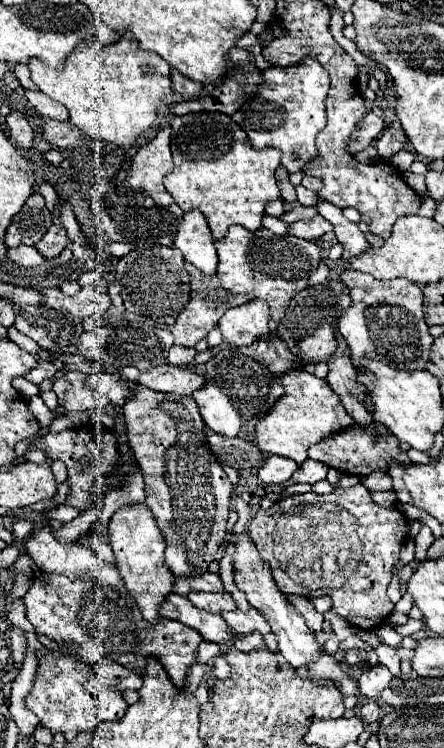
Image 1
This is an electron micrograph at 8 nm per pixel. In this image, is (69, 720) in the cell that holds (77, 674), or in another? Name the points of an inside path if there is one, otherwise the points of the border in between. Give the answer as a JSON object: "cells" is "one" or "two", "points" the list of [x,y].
{"cells":"one","points":[[72,685],[79,697]]}

